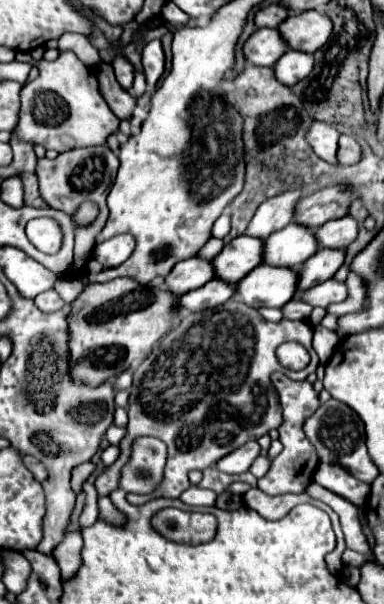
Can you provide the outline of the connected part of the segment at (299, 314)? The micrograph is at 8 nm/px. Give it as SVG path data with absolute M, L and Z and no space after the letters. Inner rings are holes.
M288 301L288 305L282 307L284 317L290 321L306 321L310 311L312 311L312 307L308 303L302 303L302 301Z

